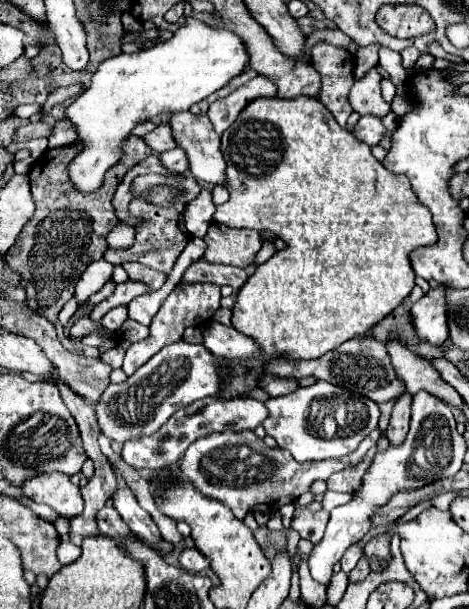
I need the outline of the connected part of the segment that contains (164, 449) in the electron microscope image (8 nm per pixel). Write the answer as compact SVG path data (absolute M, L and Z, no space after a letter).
M218 396L202 398L202 400L192 402L190 406L174 412L174 416L166 424L162 424L154 434L140 436L140 438L134 438L130 442L124 442L122 460L126 464L134 466L136 470L146 468L146 470L160 472L164 468L172 468L194 440L208 436L208 434L214 434L214 432L254 430L258 424L262 424L262 420L266 416L268 416L268 410L260 400L252 400L252 398L224 400L224 398L218 398Z

